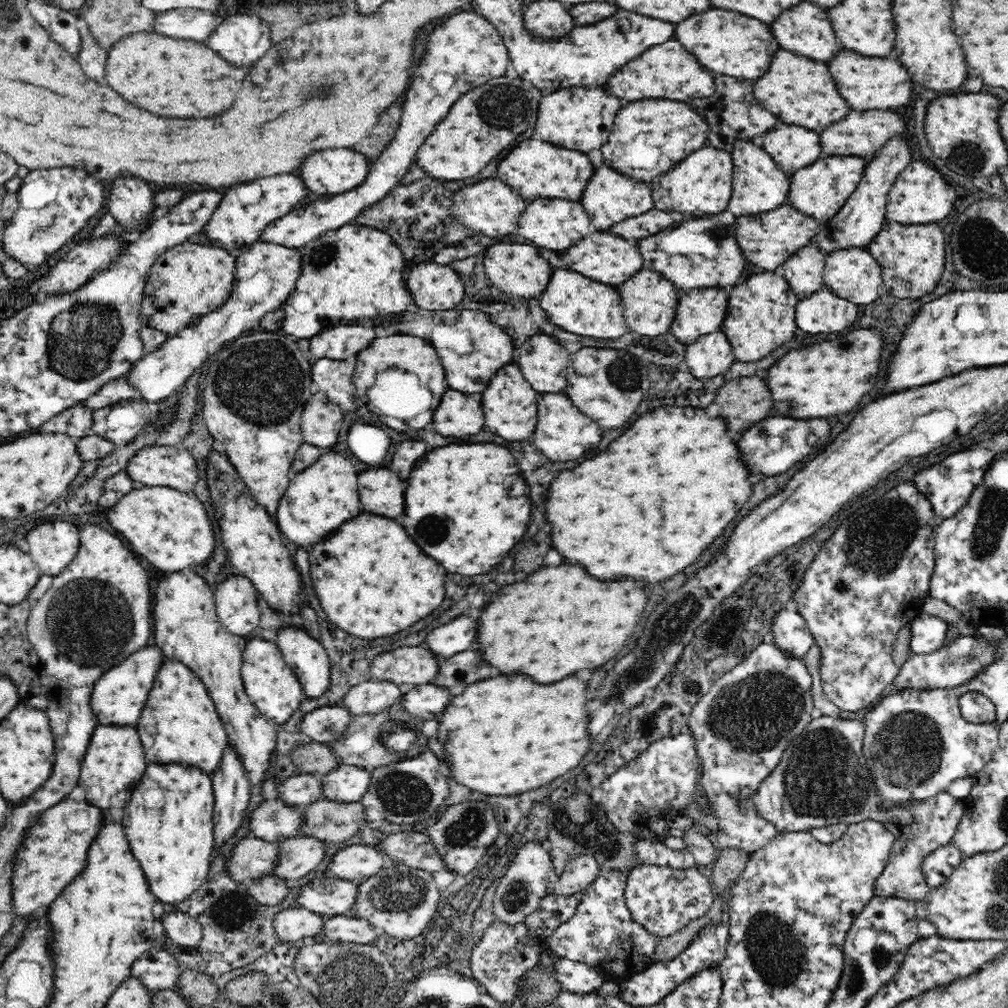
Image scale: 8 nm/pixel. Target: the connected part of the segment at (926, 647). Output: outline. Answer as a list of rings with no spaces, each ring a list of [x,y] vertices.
[[[921,611],[909,625],[912,654],[926,654],[944,646],[948,626],[950,626],[950,623]]]

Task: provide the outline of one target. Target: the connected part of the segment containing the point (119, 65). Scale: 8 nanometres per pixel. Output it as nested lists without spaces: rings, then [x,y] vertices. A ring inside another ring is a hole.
[[[156,31],[122,37],[107,55],[105,71],[108,84],[128,102],[164,118],[208,118],[228,110],[242,78],[250,72],[246,66],[238,68],[228,64],[205,42],[172,40]]]

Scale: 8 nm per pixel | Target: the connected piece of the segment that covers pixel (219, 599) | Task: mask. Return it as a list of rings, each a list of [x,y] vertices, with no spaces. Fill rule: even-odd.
[[[231,575],[215,585],[213,591],[217,617],[224,628],[245,637],[259,626],[259,594],[249,578]]]

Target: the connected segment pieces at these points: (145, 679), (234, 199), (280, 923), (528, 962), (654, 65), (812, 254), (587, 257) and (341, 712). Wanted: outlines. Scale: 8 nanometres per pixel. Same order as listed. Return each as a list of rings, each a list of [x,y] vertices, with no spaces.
[[[150,643],[142,650],[138,650],[136,654],[131,654],[130,658],[126,658],[122,664],[114,666],[112,670],[107,670],[98,678],[98,682],[94,683],[90,694],[90,708],[97,724],[128,724],[128,726],[136,726],[138,718],[142,716],[142,706],[146,706],[146,694],[150,694],[150,682],[154,682],[154,670],[158,670],[158,658],[164,658],[162,649],[156,648],[155,644]]]
[[[278,174],[272,178],[260,178],[256,182],[232,186],[226,190],[222,206],[218,206],[210,222],[203,226],[202,234],[217,246],[241,250],[256,243],[268,225],[277,218],[286,216],[294,208],[294,204],[302,202],[309,193],[306,186],[302,186],[302,182],[298,182],[298,176],[294,174]]]
[[[302,907],[282,910],[273,920],[279,942],[294,942],[311,936],[319,938],[326,918]]]
[[[580,894],[566,897],[551,895],[542,899],[540,907],[530,917],[524,918],[524,922],[512,925],[497,921],[490,925],[472,952],[472,978],[482,984],[494,1000],[506,1007],[516,1007],[519,997],[516,980],[526,976],[529,968],[538,965],[540,948],[546,947],[554,930],[574,914],[579,898]]]
[[[678,40],[664,42],[662,46],[654,46],[640,54],[636,60],[622,66],[612,78],[608,78],[610,92],[614,96],[624,96],[628,100],[640,98],[666,98],[690,102],[694,98],[706,98],[706,94],[714,94],[714,78],[712,74],[694,62],[692,54],[682,52],[682,44]]]
[[[811,242],[781,264],[784,270],[783,277],[789,282],[794,294],[804,298],[824,287],[823,272],[826,255],[817,243],[814,245]]]
[[[598,230],[590,236],[586,236],[576,246],[564,250],[560,256],[570,270],[576,270],[582,276],[598,280],[602,284],[622,284],[622,282],[630,280],[642,268],[642,256],[638,252],[637,243],[608,230]]]
[[[326,705],[306,712],[299,719],[298,732],[305,741],[331,744],[348,730],[353,714],[340,705]]]

